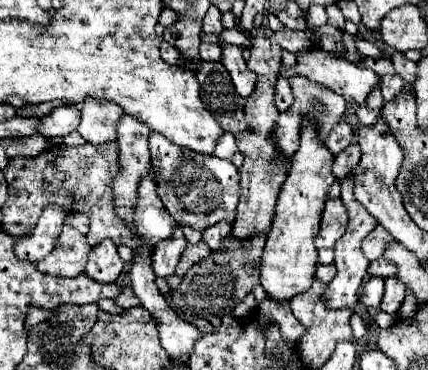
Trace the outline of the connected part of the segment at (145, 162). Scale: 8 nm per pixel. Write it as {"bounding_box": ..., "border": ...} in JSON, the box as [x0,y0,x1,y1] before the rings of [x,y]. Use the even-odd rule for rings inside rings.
{"bounding_box":[113,116,151,226],"border":[[[123,116],[119,126],[117,126],[117,144],[119,144],[119,164],[121,164],[121,172],[115,176],[115,182],[113,182],[113,192],[115,192],[115,212],[119,218],[123,218],[127,222],[127,226],[133,226],[133,206],[135,206],[135,198],[137,198],[137,182],[147,176],[147,168],[149,168],[149,134],[151,130],[137,122],[135,118],[131,116]]]}

